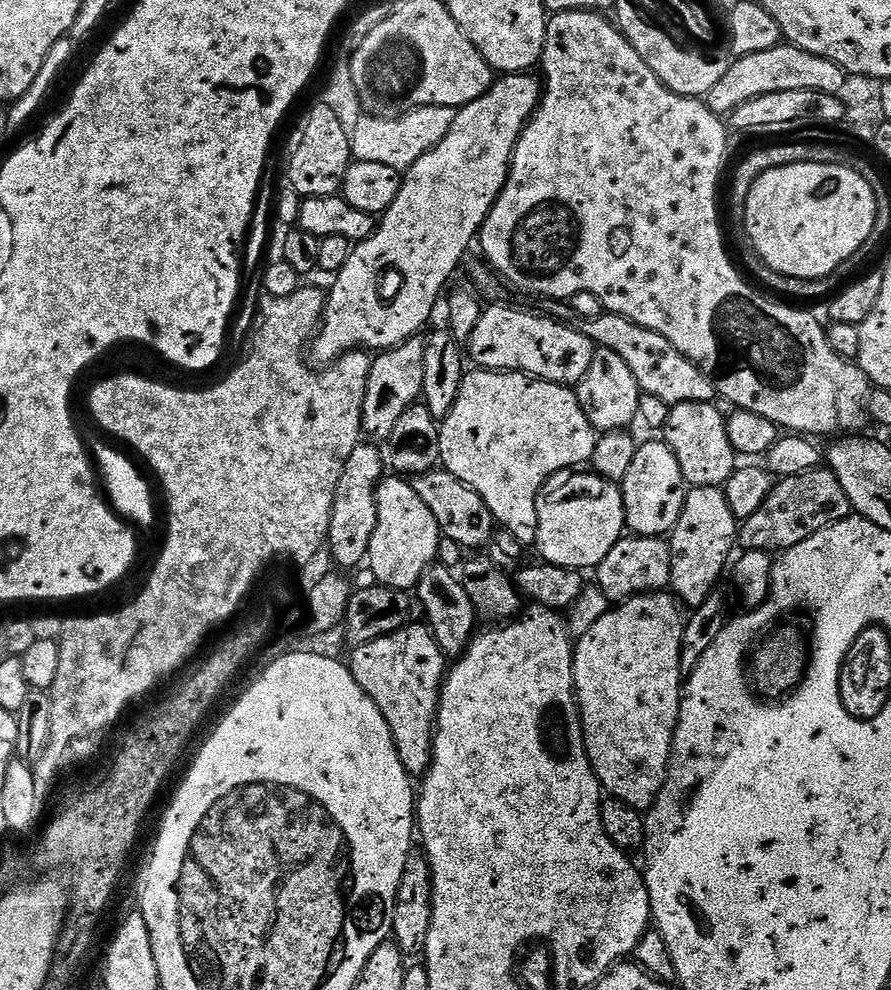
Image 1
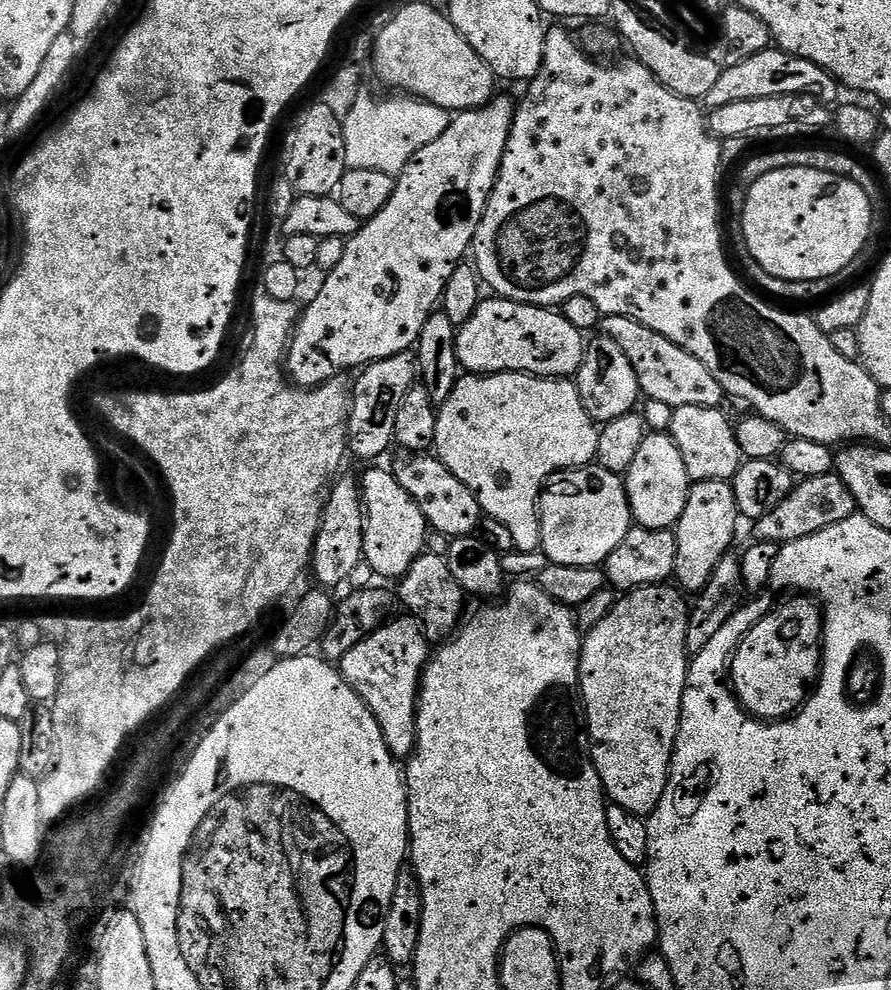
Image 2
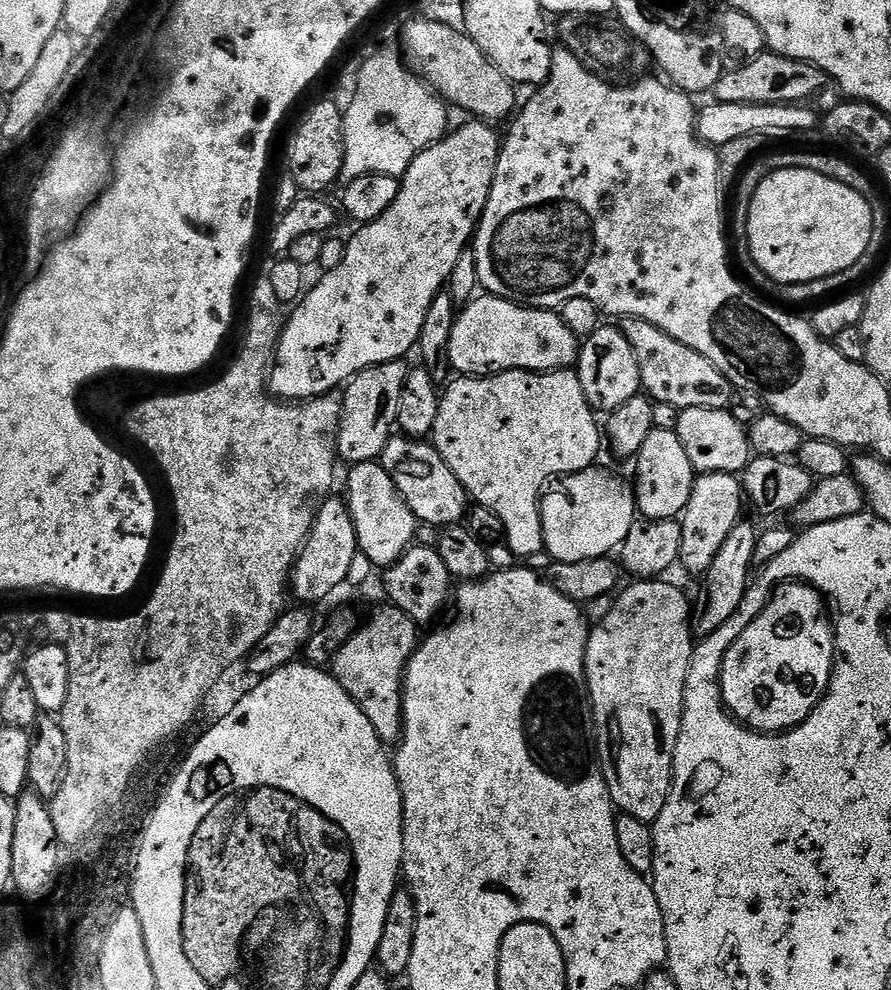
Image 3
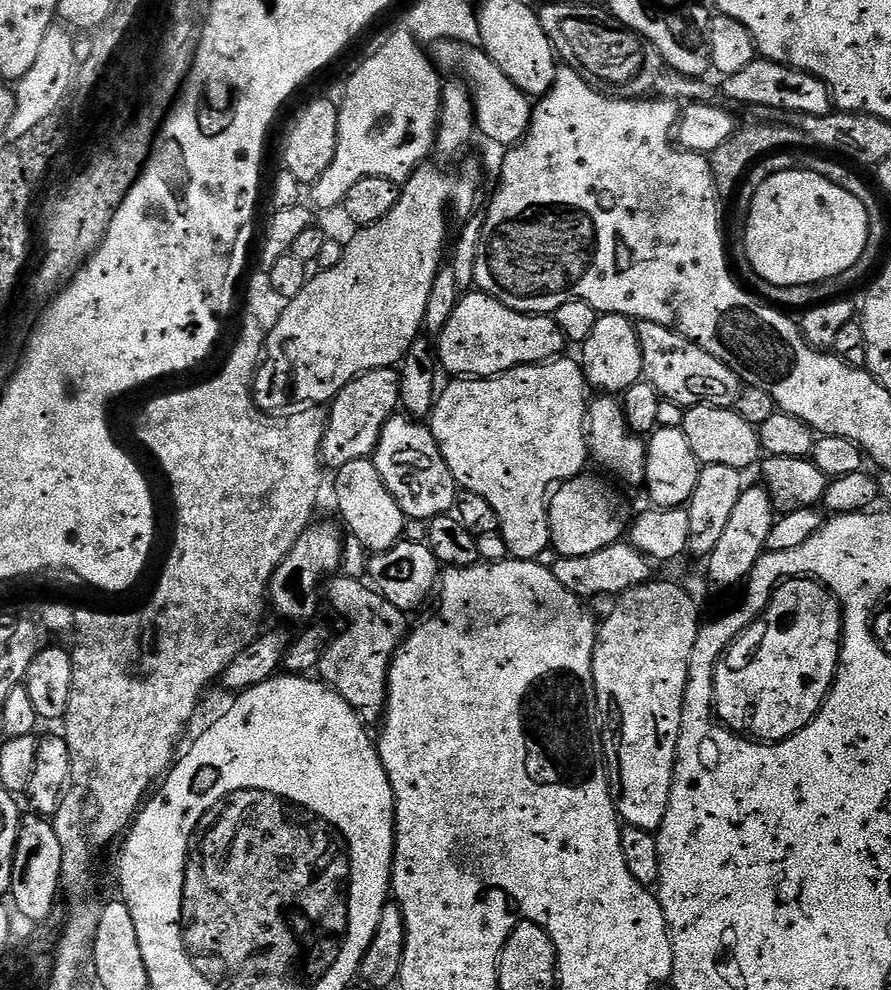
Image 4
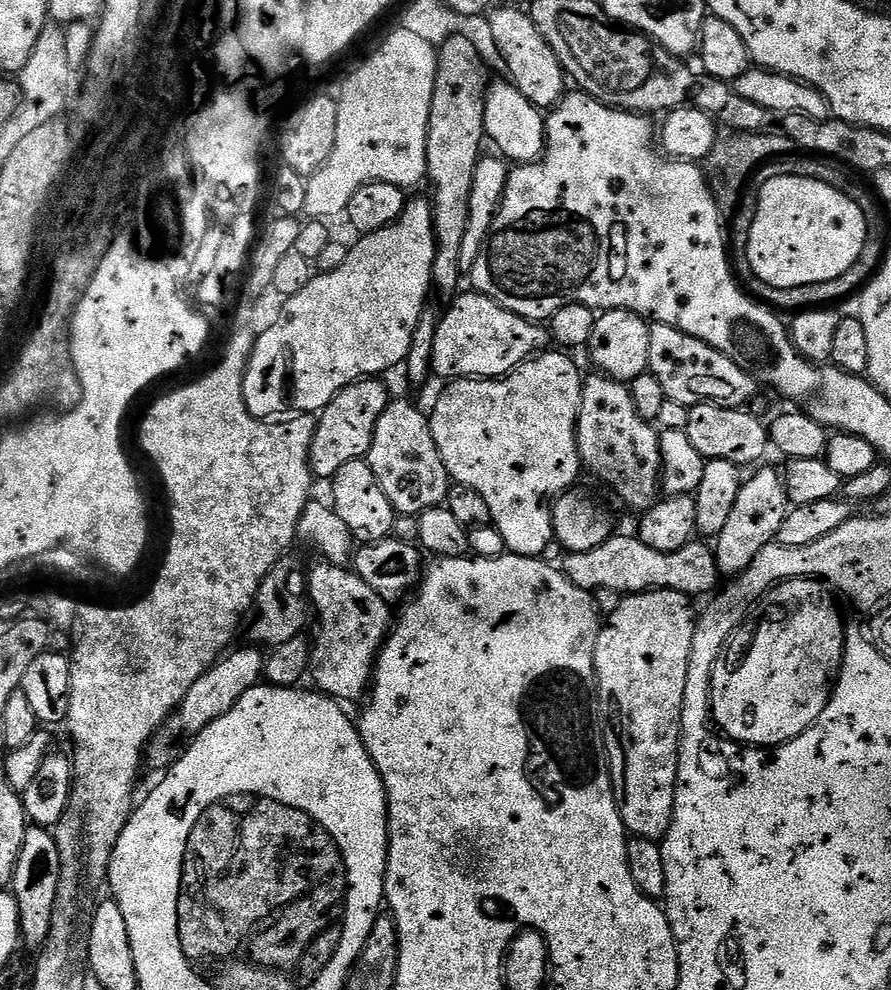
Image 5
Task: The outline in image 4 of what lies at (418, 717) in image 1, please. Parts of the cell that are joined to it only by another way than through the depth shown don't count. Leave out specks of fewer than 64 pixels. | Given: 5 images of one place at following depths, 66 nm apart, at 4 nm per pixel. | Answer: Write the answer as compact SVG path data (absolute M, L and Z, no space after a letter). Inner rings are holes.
M343 574L337 575L327 585L326 600L327 603L328 600L332 603L333 610L344 619L344 632L338 633L337 636L335 633L329 639L328 645L324 647L318 665L319 679L329 688L333 688L356 711L357 716L364 721L365 725L379 725L388 702L388 667L392 665L392 656L409 631L409 617L400 612L398 606L390 606L390 602L386 602L386 598L382 598L380 593L363 579Z

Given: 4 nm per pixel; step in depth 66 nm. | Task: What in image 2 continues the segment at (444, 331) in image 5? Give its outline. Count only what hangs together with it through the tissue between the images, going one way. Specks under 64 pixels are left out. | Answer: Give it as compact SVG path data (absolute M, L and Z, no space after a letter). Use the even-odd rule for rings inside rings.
M503 298L481 299L480 305L474 310L474 314L465 324L459 325L456 334L456 349L458 350L458 362L461 369L468 374L491 374L493 372L525 372L531 376L551 376L553 378L572 378L576 371L582 366L584 361L584 349L586 347L585 333L578 330L578 326L573 326L571 322L566 322L563 311L556 308L539 308L533 304L519 304L513 300Z

